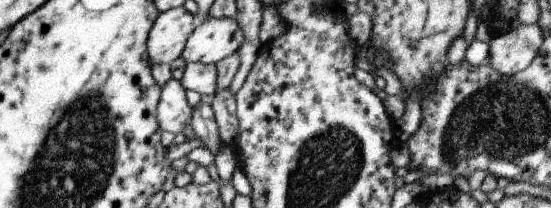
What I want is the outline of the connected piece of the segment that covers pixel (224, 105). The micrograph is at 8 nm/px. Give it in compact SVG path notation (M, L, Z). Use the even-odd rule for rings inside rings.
M226 86L224 90L218 90L218 92L214 93L211 109L217 124L220 140L222 140L222 143L230 145L236 136L238 118L236 118L235 114L234 94L230 92L229 86Z

